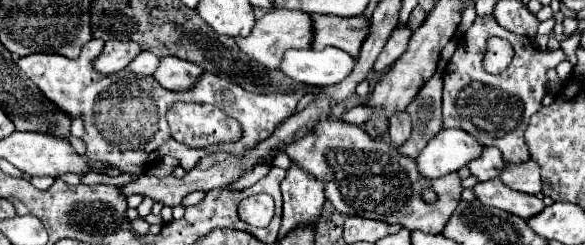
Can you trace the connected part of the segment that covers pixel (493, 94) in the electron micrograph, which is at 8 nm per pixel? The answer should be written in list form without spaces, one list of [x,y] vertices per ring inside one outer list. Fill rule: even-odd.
[[[477,16],[473,26],[463,34],[463,40],[457,44],[453,58],[447,64],[443,74],[443,124],[445,128],[463,128],[483,140],[485,146],[495,146],[511,164],[523,164],[531,160],[523,132],[529,124],[531,114],[541,108],[541,98],[547,88],[547,70],[555,68],[559,62],[567,60],[565,52],[537,50],[533,40],[527,36],[517,36],[497,24],[493,16]],[[499,36],[511,42],[513,60],[509,68],[501,74],[489,74],[483,68],[483,58],[487,52],[487,38]]]

